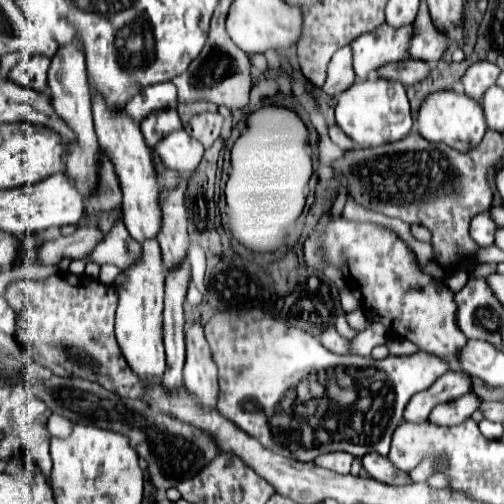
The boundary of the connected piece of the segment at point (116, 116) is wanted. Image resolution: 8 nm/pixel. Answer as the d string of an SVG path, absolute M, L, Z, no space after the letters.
M93 97L93 119L99 145L103 147L109 161L113 161L113 167L117 167L117 177L121 179L121 191L123 191L121 211L129 235L139 243L143 239L155 237L161 227L159 179L139 125L133 123L125 111L111 111L101 97Z

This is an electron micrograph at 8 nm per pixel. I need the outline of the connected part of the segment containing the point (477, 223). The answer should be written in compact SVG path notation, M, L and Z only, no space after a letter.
M485 211L485 213L479 213L473 217L469 233L471 233L473 241L477 241L477 247L491 247L493 239L495 239L495 229L497 229L497 225L493 223L489 211Z

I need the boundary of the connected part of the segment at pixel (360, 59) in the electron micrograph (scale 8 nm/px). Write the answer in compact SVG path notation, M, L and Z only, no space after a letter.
M383 23L381 29L375 33L363 33L357 37L353 47L353 67L359 79L367 79L373 75L381 65L403 61L409 57L409 45L415 35L415 23L407 25L405 29L393 29L391 25Z

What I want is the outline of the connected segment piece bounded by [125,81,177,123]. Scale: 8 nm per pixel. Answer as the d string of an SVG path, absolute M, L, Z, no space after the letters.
M171 81L141 89L141 93L127 103L125 111L133 117L133 121L141 123L145 113L153 113L153 109L169 109L169 105L177 105L177 89Z

